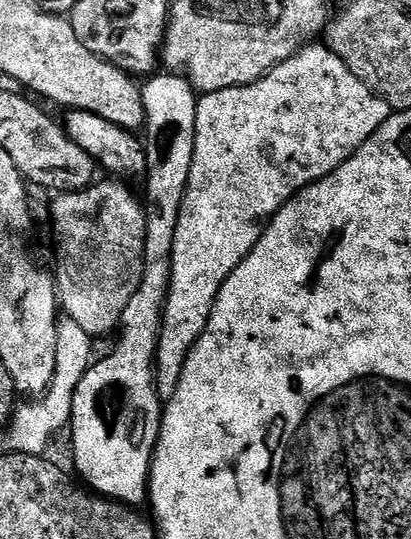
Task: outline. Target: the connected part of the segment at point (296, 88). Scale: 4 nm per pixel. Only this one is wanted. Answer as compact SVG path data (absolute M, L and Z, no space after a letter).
M323 48L322 69L290 69L291 67L279 67L273 69L267 77L261 77L256 83L244 87L232 87L224 91L208 93L198 98L198 110L196 111L196 155L192 155L192 175L188 175L188 187L184 191L184 203L180 207L180 223L176 223L176 243L172 243L172 271L170 272L170 290L166 296L166 310L162 316L162 330L158 336L158 356L156 358L156 384L158 395L163 399L169 399L176 391L180 383L180 375L184 371L184 363L192 351L192 347L200 339L204 327L208 323L208 315L212 315L212 307L216 303L216 295L220 295L220 287L240 267L240 263L256 247L256 243L262 238L262 230L266 228L267 221L297 195L301 189L324 179L332 171L336 171L352 156L353 153L373 133L392 116L389 103L382 97L376 96L370 88L356 75L352 75L350 68L344 61L337 57L331 49Z

